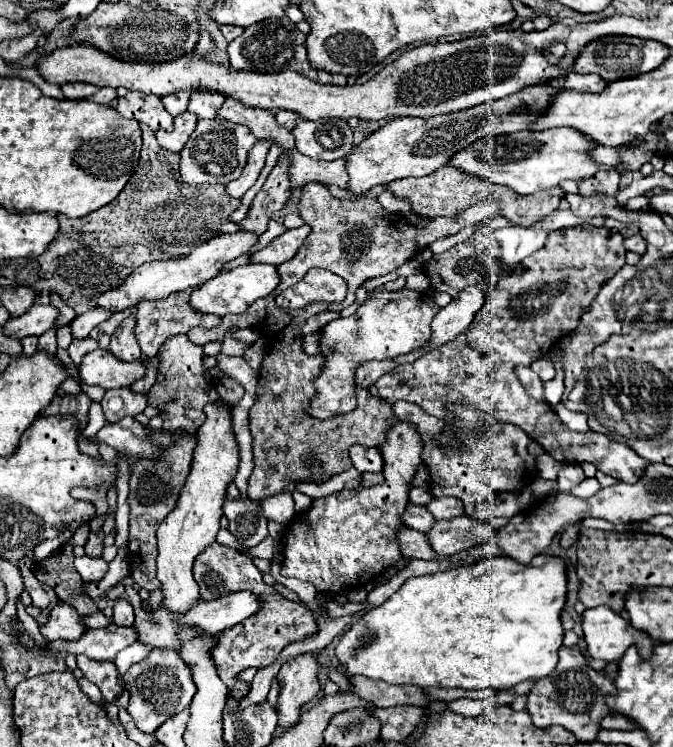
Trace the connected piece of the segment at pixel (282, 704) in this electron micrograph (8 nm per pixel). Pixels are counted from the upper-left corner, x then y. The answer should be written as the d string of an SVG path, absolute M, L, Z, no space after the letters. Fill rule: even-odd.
M303 653L281 665L279 679L279 721L281 725L293 725L299 721L301 705L311 701L319 693L317 673L321 669L317 653Z

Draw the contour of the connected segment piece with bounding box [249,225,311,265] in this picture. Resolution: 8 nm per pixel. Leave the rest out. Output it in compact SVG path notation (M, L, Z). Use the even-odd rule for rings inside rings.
M303 225L303 227L297 227L297 229L289 229L281 237L273 239L265 249L253 253L249 257L249 263L281 265L281 263L285 263L285 261L295 257L295 253L299 251L299 247L303 245L303 241L307 239L309 233L311 233L309 225Z

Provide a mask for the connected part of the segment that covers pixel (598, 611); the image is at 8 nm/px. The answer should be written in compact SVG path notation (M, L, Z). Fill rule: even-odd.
M607 605L585 609L583 635L587 643L587 653L593 659L603 661L619 661L631 645L637 645L643 655L649 655L653 645L647 633L635 629L619 613L607 609Z

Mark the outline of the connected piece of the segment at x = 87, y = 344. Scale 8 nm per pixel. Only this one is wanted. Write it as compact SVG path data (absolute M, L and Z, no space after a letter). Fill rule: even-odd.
M85 337L85 339L73 339L73 343L69 345L67 351L69 351L69 357L73 359L73 363L79 365L83 355L87 355L89 351L95 351L97 347L99 347L97 341L91 341L91 337Z

